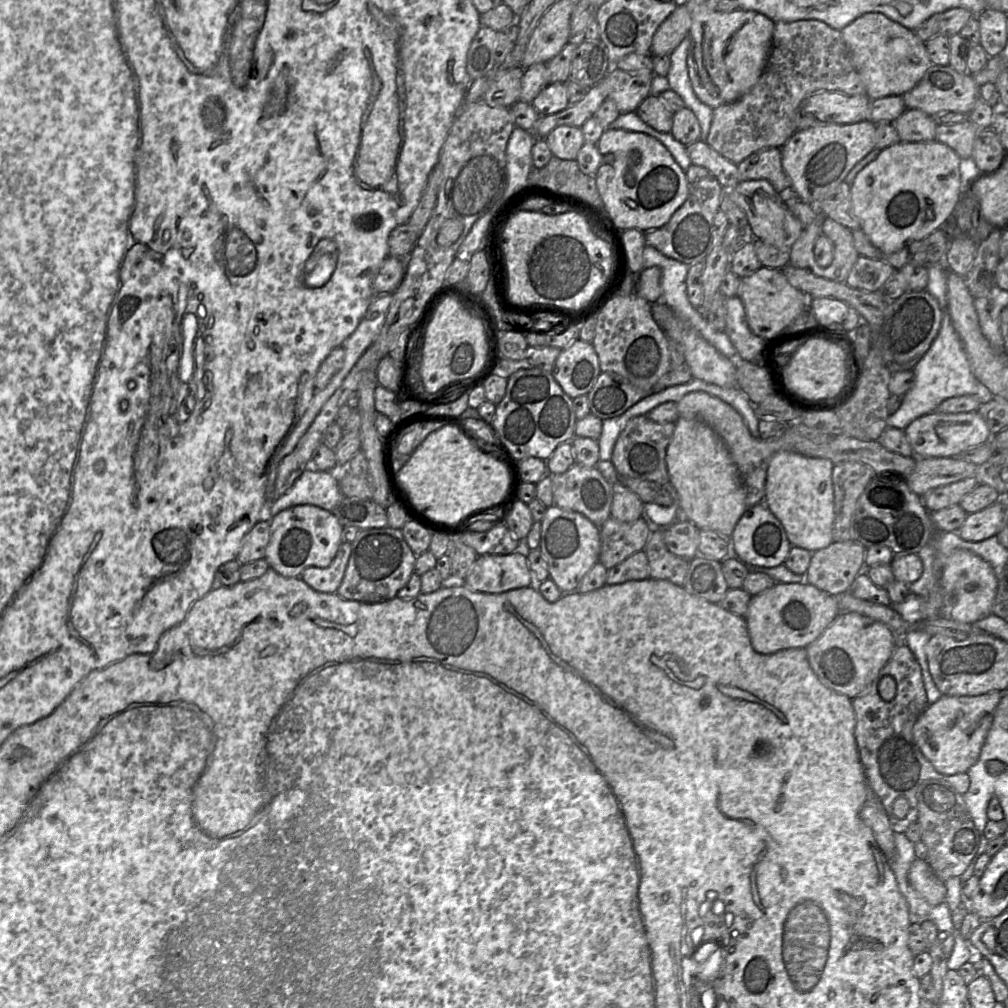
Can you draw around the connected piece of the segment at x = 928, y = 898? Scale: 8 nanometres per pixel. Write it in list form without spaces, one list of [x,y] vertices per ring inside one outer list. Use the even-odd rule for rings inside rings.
[[[915,858],[908,871],[908,881],[913,889],[930,905],[945,901],[946,887],[933,873],[924,859]]]

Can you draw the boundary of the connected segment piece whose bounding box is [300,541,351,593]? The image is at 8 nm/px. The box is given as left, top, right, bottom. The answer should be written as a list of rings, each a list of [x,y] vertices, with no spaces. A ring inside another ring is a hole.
[[[342,541],[338,551],[326,568],[308,567],[300,578],[311,588],[322,593],[337,593],[342,583],[351,554],[351,543]]]

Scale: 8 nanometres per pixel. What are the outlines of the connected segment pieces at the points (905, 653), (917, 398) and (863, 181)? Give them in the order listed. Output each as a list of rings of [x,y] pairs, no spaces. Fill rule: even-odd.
[[[900,642],[896,645],[891,658],[880,670],[877,678],[862,694],[852,699],[852,705],[856,716],[854,735],[856,738],[860,760],[864,767],[866,781],[870,791],[881,801],[888,817],[890,827],[894,833],[904,833],[910,824],[916,823],[918,815],[916,794],[918,786],[923,781],[929,779],[940,779],[949,783],[950,786],[962,795],[967,792],[970,784],[967,773],[944,775],[937,772],[933,765],[922,754],[914,740],[914,724],[929,703],[927,702],[921,666],[910,648],[904,642]],[[884,676],[891,676],[896,682],[896,694],[890,701],[883,700],[878,692],[878,682]],[[898,797],[905,798],[908,802],[908,812],[906,816],[901,819],[894,818],[891,815],[892,804]]]
[[[948,310],[942,311],[942,321],[938,335],[928,351],[913,368],[914,384],[903,395],[900,408],[887,418],[887,426],[905,430],[915,419],[935,412],[946,399],[962,395],[976,395],[982,403],[989,402],[994,395],[972,373],[970,363],[961,339],[954,329]]]
[[[936,140],[918,142],[899,141],[882,149],[873,161],[858,172],[850,185],[852,209],[860,222],[860,229],[865,233],[871,243],[884,254],[897,252],[911,241],[924,239],[936,229],[941,228],[953,213],[959,199],[962,175],[967,174],[969,161],[971,160],[962,160],[949,146]]]

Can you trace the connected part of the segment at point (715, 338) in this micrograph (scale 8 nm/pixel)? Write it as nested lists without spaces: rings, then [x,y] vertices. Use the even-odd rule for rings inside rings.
[[[645,245],[643,249],[643,267],[645,269],[652,266],[658,266],[662,270],[660,283],[661,301],[659,302],[666,304],[682,322],[697,331],[706,341],[714,346],[718,352],[729,359],[738,359],[737,350],[731,343],[725,331],[715,330],[708,323],[707,319],[704,318],[702,312],[694,308],[689,302],[686,290],[686,276],[691,265],[685,264],[673,258],[669,258],[658,251],[656,248]]]

